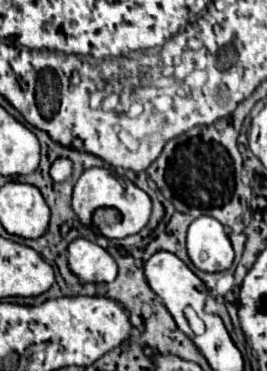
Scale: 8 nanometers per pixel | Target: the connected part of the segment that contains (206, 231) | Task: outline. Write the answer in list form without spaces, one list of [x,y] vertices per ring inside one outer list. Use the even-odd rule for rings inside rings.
[[[211,216],[197,218],[187,232],[191,262],[203,272],[221,272],[233,264],[233,248],[221,222]]]

